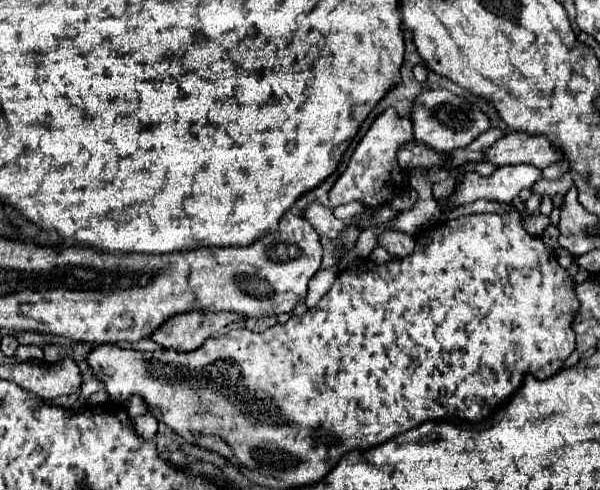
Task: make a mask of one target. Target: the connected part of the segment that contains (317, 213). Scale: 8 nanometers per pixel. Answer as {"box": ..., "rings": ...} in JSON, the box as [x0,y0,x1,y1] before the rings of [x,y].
{"box":[304,203,348,239],"rings":[[[312,203],[312,205],[304,211],[304,219],[312,223],[312,227],[316,229],[318,235],[326,235],[326,237],[330,237],[330,239],[336,239],[336,237],[342,233],[342,229],[348,227],[344,221],[336,219],[336,217],[332,215],[332,211],[326,209],[326,207],[320,205],[320,203]]]}

